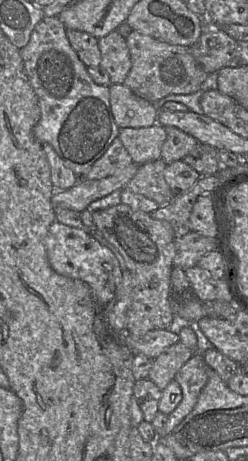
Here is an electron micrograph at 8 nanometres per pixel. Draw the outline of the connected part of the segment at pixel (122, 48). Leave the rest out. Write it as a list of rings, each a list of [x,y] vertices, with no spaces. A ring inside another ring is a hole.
[[[114,30],[98,39],[98,47],[100,66],[107,71],[111,83],[123,84],[132,66],[126,38]]]

